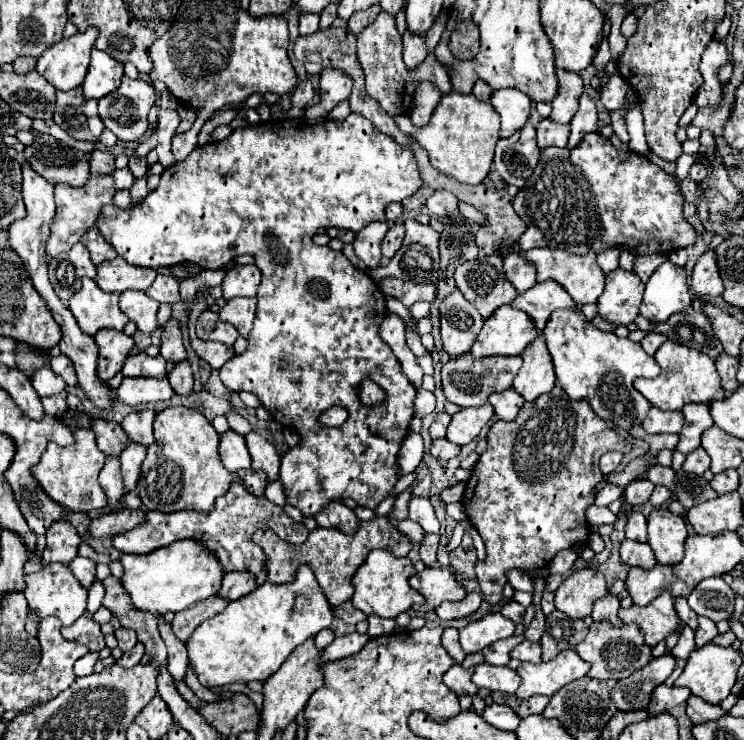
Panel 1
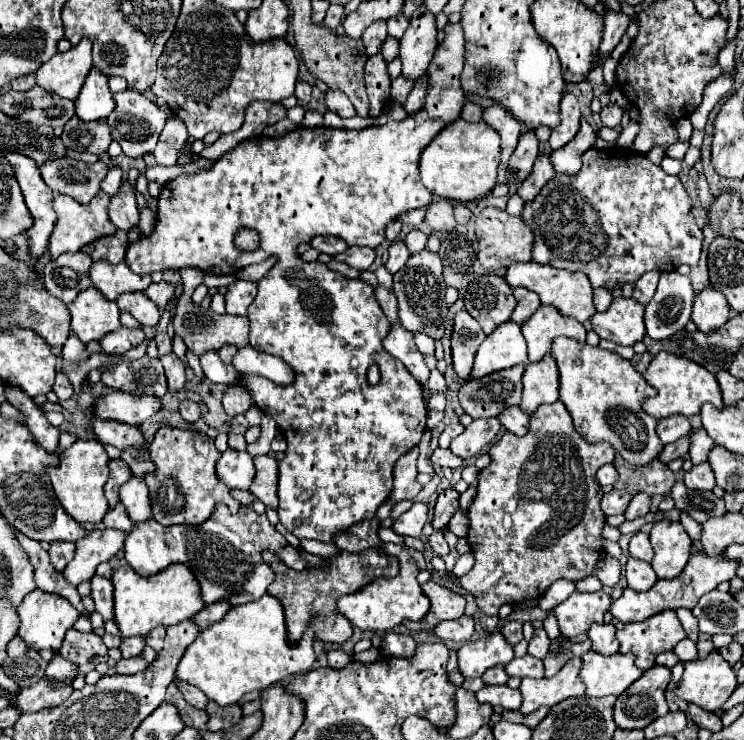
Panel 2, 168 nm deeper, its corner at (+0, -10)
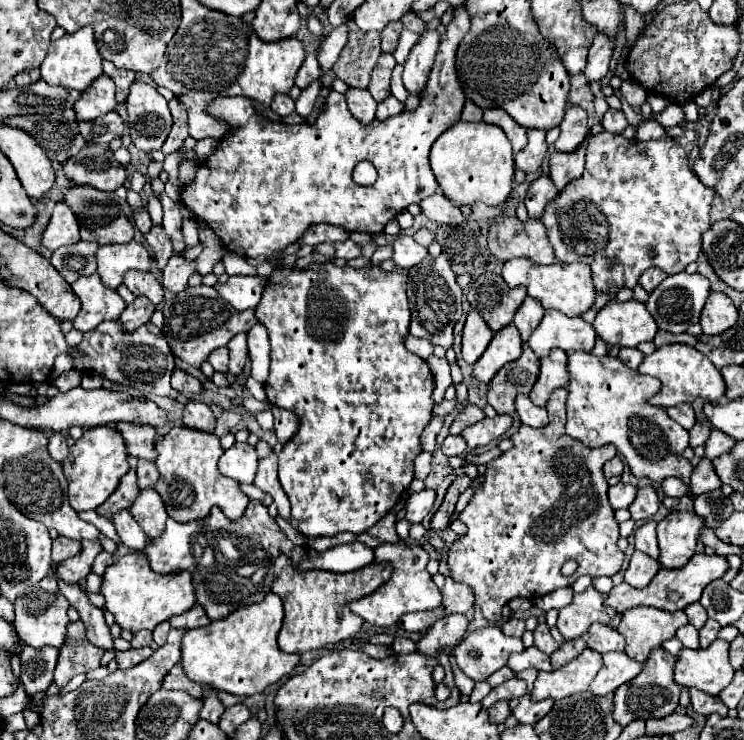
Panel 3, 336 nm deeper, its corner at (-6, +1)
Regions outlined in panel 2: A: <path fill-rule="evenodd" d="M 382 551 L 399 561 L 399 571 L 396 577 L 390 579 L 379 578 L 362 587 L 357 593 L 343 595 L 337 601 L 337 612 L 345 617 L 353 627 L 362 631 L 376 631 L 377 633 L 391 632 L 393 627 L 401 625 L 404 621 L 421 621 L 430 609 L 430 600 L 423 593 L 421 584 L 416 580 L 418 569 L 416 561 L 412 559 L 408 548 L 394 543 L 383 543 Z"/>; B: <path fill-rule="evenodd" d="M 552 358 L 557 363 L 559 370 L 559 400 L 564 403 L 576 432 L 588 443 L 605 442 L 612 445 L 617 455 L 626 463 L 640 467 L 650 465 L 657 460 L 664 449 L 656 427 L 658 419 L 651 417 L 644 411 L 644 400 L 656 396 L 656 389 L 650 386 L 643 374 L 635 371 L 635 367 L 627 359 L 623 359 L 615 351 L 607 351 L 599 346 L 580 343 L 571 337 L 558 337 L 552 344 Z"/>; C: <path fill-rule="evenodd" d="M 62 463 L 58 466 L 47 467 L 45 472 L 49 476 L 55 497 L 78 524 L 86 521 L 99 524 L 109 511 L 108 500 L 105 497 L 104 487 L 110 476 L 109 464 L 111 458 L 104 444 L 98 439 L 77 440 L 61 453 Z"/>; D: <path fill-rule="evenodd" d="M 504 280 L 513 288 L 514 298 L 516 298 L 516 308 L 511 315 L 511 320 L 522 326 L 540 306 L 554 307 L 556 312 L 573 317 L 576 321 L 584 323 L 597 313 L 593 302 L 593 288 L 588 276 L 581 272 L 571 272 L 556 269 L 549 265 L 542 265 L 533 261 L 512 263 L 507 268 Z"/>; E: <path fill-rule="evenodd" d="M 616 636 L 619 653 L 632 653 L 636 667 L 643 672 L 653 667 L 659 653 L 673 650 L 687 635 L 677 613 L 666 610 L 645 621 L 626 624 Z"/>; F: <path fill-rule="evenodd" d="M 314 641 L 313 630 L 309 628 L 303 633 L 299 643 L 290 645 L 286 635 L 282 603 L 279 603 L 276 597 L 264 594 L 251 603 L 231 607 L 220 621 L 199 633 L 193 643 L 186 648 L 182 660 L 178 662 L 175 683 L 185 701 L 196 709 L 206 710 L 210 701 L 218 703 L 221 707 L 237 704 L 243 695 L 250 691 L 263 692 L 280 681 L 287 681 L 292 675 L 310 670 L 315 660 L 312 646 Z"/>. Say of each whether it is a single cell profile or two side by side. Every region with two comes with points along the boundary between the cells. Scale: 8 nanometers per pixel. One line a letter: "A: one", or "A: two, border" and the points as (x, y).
A: one
B: one
C: one
D: two, border (513, 288), (521, 286), (534, 292), (541, 305)
E: one
F: two, border (175, 679), (177, 678), (196, 686), (206, 695), (209, 701)

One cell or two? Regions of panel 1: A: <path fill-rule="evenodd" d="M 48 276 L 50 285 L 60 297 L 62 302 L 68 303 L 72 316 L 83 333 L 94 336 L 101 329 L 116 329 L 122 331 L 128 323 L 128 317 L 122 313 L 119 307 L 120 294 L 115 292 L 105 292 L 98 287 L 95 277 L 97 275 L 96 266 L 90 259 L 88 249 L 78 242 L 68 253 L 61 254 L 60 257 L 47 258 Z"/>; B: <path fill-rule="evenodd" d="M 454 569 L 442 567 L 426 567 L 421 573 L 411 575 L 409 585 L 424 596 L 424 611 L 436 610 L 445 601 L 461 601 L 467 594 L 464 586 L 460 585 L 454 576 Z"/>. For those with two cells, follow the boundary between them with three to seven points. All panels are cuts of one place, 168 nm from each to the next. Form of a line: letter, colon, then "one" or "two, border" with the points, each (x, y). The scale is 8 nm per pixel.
A: two, border (94, 279), (85, 276), (81, 281), (80, 288), (68, 302)
B: one

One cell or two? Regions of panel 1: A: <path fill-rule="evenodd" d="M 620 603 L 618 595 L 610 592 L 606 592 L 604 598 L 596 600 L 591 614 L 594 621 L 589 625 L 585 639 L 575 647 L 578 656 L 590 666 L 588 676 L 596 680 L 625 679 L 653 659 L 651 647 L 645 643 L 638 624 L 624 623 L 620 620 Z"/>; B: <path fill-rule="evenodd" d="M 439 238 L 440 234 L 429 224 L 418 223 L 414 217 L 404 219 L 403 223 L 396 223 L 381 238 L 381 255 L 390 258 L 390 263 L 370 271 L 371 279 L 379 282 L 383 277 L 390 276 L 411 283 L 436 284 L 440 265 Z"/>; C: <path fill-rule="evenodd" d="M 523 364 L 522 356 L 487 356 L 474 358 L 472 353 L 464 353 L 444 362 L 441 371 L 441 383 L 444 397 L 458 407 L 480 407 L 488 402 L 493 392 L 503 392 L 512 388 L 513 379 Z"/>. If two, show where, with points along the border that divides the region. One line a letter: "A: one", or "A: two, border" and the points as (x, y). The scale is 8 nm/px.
A: two, border (594, 621), (604, 619), (614, 625), (623, 623)
B: two, border (403, 223), (404, 235), (401, 244), (391, 258)
C: one

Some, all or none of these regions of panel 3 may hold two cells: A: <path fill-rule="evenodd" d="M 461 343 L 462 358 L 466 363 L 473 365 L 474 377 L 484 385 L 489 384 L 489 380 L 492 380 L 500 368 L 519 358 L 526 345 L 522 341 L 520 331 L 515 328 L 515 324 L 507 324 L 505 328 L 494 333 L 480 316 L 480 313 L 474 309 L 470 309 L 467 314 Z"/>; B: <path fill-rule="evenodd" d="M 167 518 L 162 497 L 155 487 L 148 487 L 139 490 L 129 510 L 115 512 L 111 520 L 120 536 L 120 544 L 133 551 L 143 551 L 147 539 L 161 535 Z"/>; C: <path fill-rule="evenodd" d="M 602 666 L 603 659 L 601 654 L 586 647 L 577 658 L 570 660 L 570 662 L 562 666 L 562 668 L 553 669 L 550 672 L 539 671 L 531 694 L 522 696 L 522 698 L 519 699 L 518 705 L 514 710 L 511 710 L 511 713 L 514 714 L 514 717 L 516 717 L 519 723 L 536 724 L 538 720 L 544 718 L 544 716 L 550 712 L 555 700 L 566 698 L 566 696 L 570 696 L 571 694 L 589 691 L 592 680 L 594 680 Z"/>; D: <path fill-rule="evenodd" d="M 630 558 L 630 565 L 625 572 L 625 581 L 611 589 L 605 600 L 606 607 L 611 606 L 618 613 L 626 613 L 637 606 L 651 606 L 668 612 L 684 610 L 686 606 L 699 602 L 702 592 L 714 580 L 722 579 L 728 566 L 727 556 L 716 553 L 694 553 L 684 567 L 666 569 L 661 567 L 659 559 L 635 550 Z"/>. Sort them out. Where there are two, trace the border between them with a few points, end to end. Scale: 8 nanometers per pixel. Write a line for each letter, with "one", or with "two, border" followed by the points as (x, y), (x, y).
A: two, border (495, 333), (485, 349), (473, 365)
B: two, border (129, 510), (129, 513), (147, 538)
C: two, border (529, 695), (533, 701), (544, 698), (554, 700)
D: two, border (660, 566), (653, 578), (643, 587), (634, 587), (625, 580)

